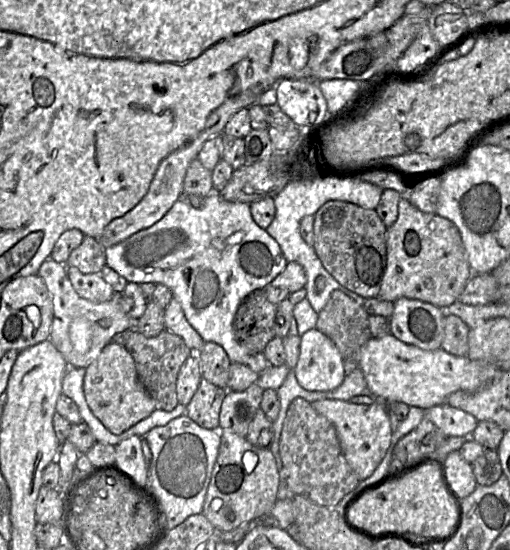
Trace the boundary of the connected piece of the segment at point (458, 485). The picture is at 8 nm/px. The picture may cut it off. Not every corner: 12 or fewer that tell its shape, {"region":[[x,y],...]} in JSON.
{"region":[[459,450],[445,455],[444,472],[460,498],[477,486]]}

